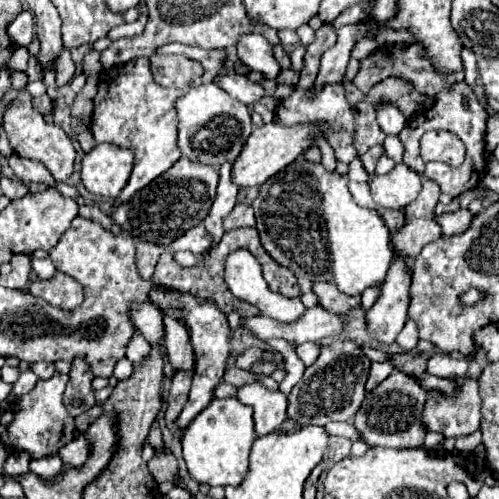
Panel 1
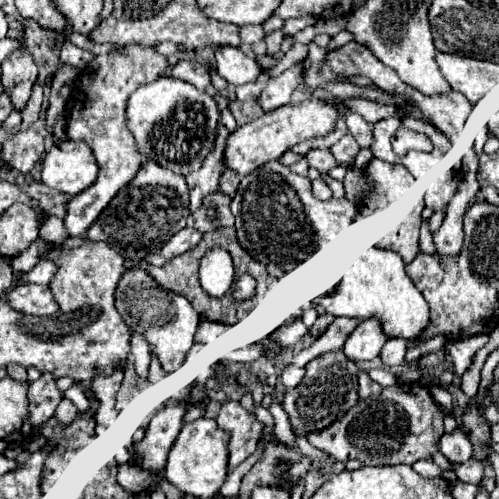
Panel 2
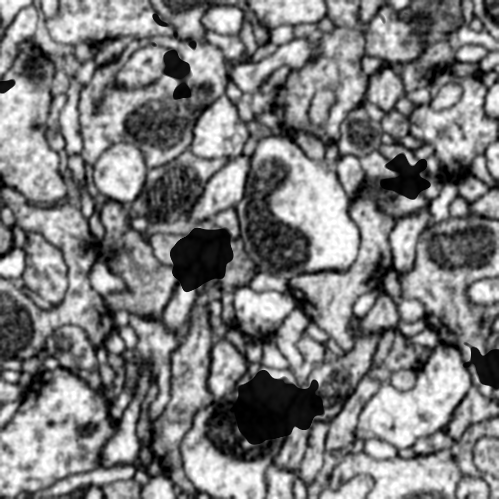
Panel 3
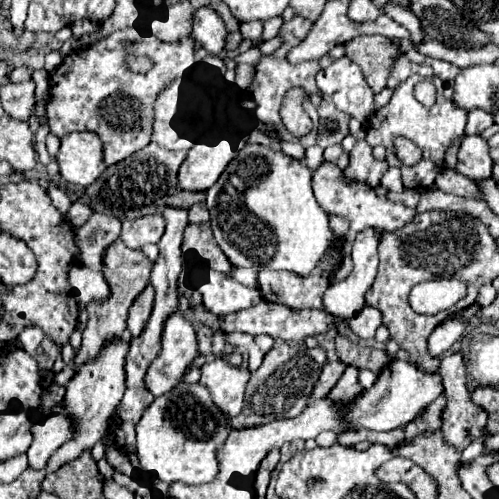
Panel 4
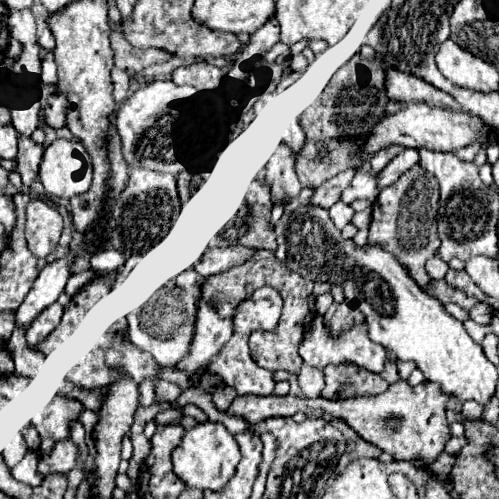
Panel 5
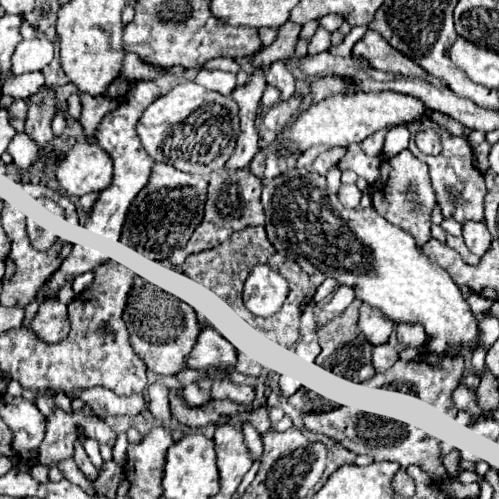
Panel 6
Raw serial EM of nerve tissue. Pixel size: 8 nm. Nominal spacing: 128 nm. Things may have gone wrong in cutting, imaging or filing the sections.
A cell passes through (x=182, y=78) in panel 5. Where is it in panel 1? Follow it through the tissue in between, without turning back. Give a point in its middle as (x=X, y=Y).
(x=239, y=85)

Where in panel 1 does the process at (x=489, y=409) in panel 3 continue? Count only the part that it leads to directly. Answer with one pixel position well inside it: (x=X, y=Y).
(x=468, y=445)

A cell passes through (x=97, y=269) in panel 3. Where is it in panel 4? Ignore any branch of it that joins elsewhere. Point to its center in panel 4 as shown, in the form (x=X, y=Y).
(x=89, y=285)

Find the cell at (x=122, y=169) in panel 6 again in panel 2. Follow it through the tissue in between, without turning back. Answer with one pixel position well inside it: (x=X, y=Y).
(x=97, y=111)

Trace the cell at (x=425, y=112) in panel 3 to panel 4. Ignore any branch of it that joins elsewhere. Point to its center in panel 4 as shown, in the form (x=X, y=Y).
(x=433, y=129)

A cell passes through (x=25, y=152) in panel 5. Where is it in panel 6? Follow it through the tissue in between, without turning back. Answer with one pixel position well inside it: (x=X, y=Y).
(x=42, y=106)

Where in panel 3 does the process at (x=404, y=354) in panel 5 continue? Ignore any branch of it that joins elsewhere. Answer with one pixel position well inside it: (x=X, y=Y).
(x=295, y=220)

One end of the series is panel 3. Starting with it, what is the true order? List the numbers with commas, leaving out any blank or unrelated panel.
3, 4, 1, 2, 6, 5

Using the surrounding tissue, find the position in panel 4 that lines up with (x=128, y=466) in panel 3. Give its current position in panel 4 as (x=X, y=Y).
(x=84, y=448)

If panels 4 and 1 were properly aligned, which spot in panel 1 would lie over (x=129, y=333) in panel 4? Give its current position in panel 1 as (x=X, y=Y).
(x=173, y=342)

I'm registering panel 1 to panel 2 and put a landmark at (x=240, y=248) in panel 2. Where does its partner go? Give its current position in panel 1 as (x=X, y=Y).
(x=267, y=249)

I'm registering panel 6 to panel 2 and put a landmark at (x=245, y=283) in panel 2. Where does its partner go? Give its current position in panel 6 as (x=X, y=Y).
(x=270, y=281)

